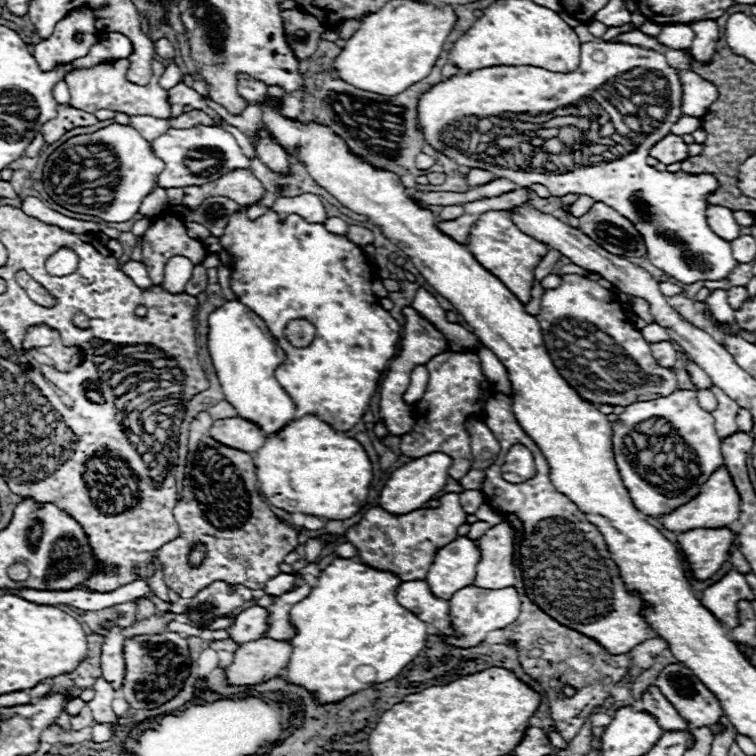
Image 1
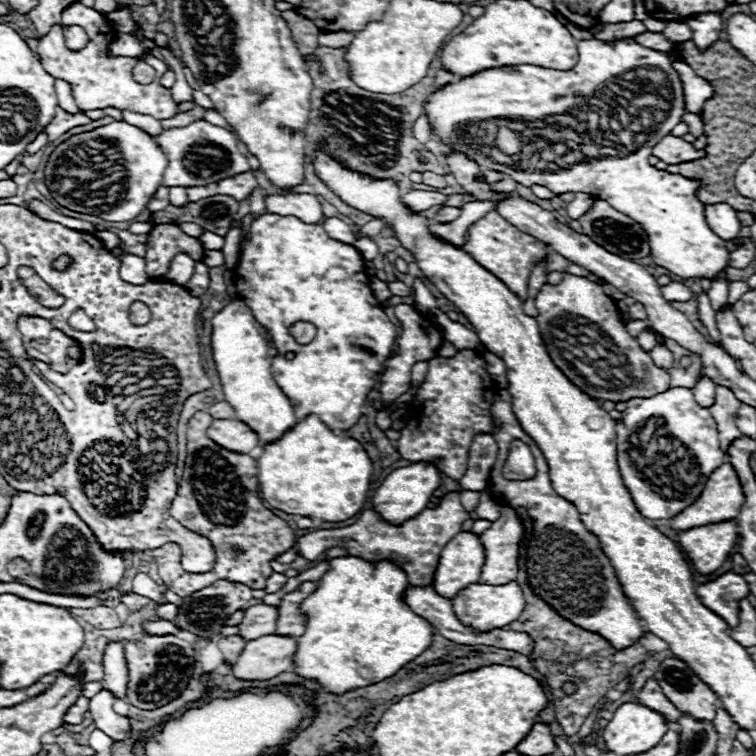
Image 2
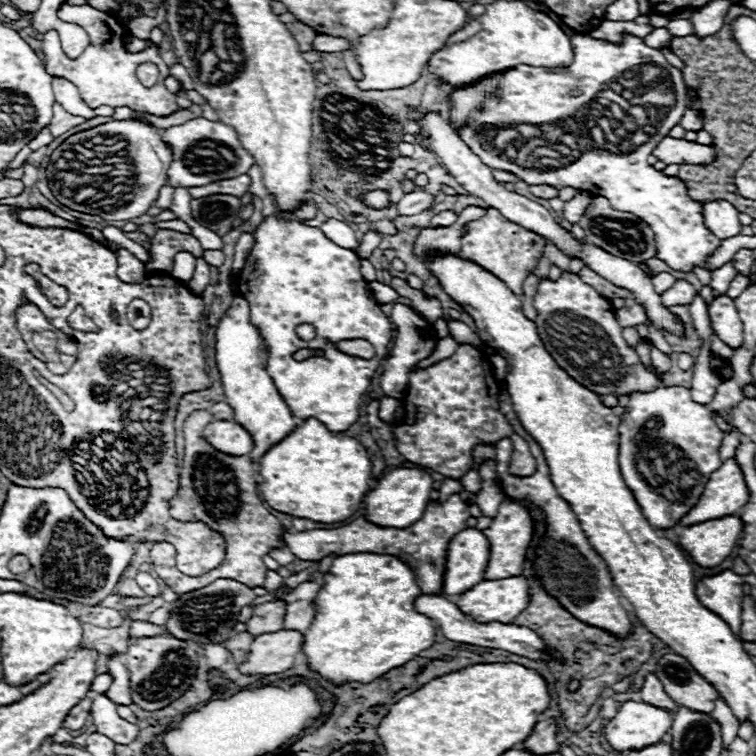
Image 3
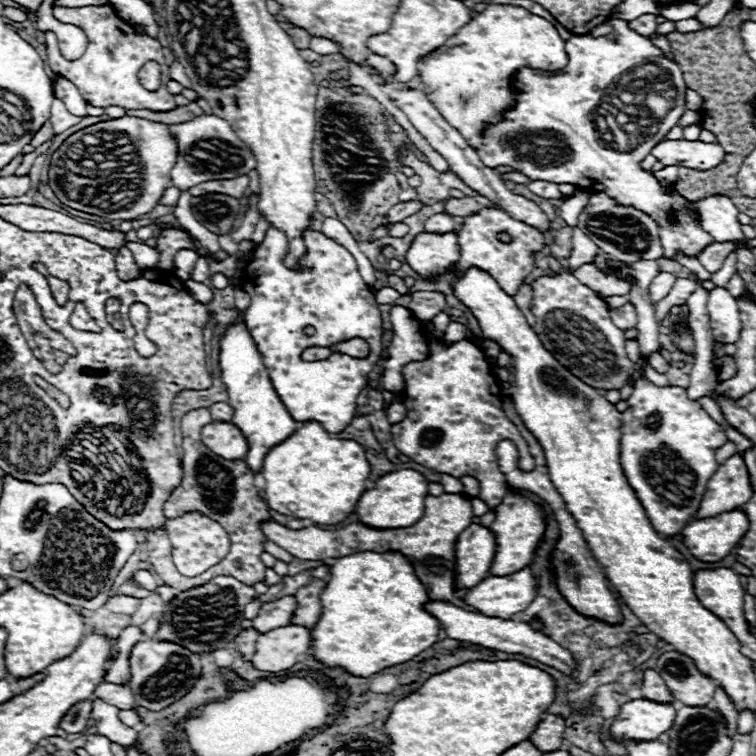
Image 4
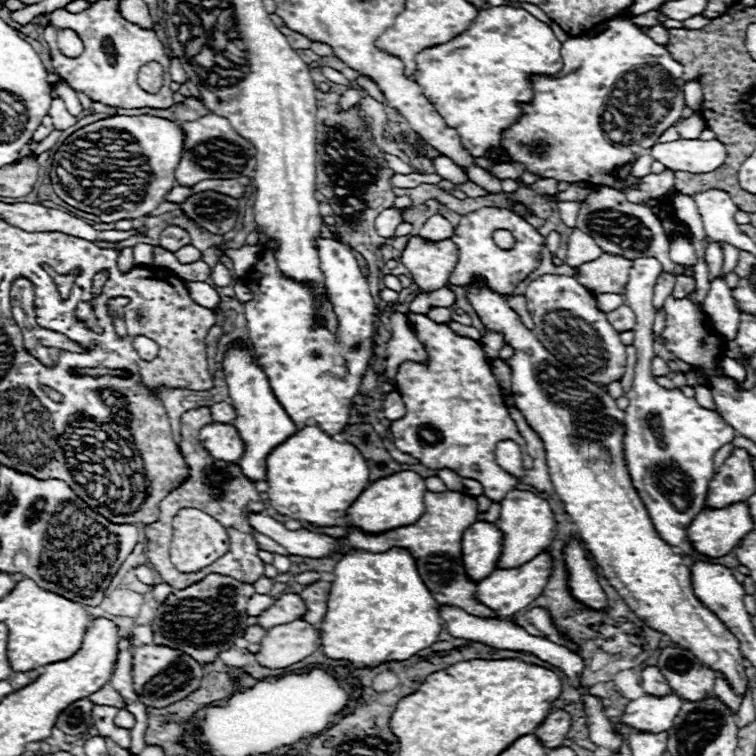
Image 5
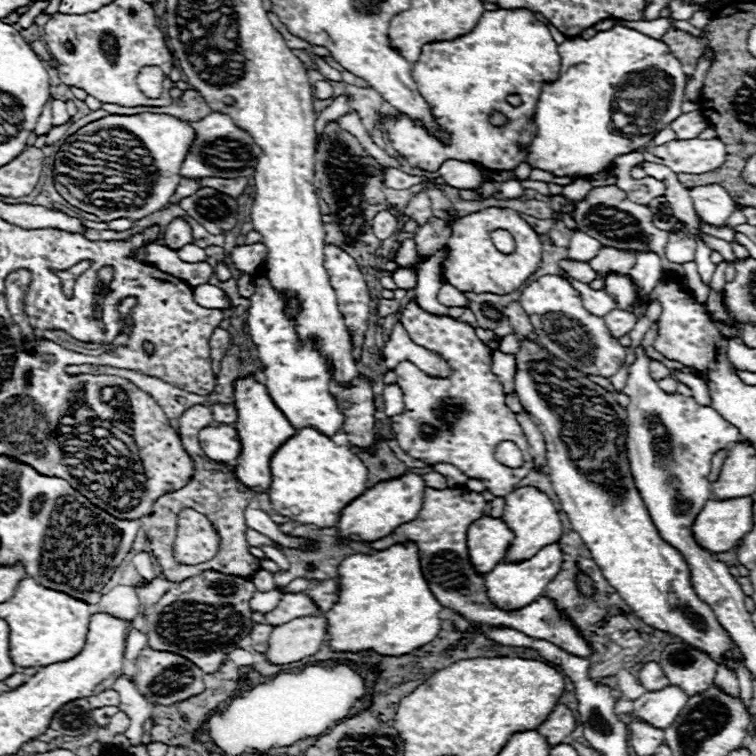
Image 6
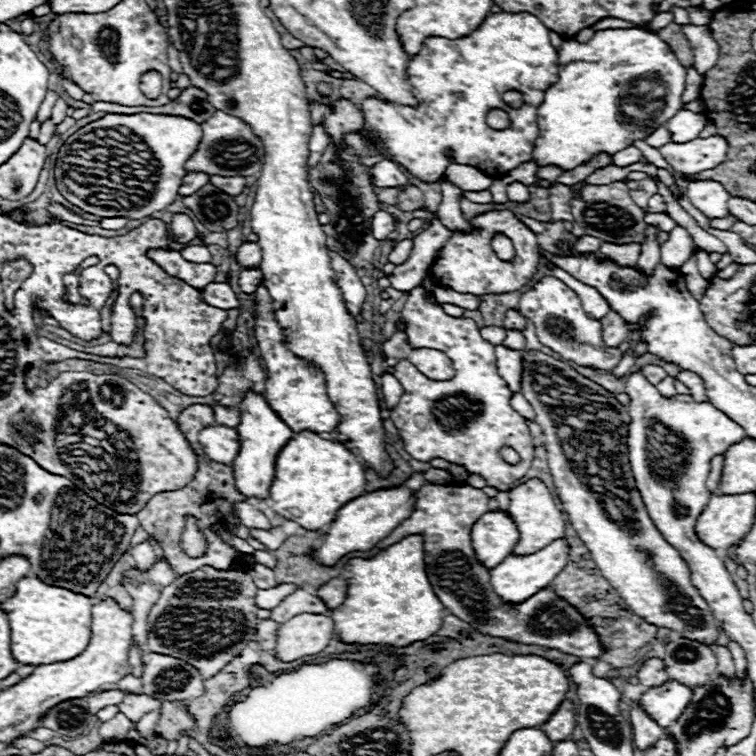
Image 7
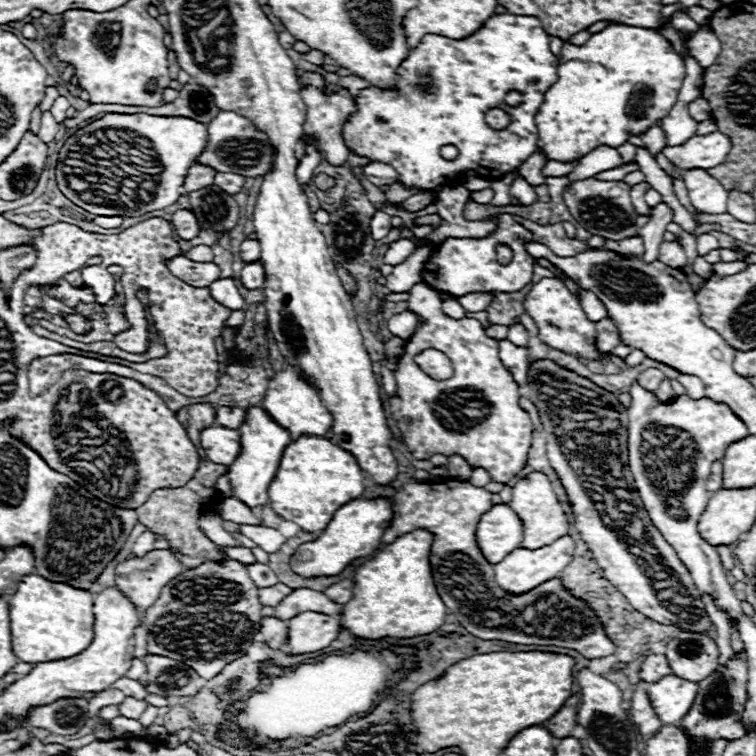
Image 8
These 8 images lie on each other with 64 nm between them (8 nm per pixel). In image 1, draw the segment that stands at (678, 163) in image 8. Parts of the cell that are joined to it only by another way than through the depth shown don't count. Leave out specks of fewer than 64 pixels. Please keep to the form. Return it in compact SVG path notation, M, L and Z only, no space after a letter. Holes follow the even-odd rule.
M668 134L662 140L658 140L652 148L650 148L650 156L656 158L662 164L672 164L672 162L682 162L684 158L688 158L686 152L688 144L682 142L680 136L676 134Z

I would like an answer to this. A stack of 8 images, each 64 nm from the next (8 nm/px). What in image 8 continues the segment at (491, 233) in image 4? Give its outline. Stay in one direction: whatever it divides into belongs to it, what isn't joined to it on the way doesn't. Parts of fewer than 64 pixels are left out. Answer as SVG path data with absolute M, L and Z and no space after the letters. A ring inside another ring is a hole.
M512 214L496 216L498 226L492 234L484 238L446 238L440 248L432 254L432 258L424 266L424 282L438 292L446 294L472 294L472 292L516 292L522 290L534 270L534 256L526 252L526 242L534 240L532 232L522 224L514 222ZM494 244L508 244L514 250L514 258L510 264L498 264L494 260Z

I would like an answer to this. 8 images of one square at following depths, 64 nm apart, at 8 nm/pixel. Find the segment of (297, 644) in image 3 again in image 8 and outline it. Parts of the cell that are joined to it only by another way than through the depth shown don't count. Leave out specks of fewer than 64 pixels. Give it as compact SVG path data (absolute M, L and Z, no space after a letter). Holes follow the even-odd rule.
M302 612L288 620L286 654L308 654L330 646L340 632L340 622L334 616L318 612Z

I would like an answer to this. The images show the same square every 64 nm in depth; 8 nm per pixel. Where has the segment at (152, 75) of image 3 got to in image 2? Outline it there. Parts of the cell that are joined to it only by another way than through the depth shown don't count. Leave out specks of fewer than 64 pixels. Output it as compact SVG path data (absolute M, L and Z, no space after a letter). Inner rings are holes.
M138 60L136 66L134 66L134 70L132 70L132 76L134 76L134 80L140 82L140 84L150 84L150 82L156 78L156 72L154 72L154 68L144 62L144 60Z

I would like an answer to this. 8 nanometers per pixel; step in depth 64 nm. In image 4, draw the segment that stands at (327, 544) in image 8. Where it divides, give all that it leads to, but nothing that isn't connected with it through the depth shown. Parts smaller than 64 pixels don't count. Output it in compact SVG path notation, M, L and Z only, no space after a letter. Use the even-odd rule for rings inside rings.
M394 470L384 474L380 480L376 480L376 486L372 490L364 492L364 498L360 498L360 506L356 506L358 520L372 526L372 528L408 528L424 514L424 498L428 496L428 480L424 474L416 470Z

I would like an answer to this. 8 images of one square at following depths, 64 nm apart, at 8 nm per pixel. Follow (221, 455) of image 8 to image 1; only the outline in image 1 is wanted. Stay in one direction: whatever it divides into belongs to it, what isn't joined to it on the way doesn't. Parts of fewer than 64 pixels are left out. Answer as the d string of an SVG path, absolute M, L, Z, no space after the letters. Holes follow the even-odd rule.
M240 416L214 420L210 434L218 442L224 442L224 446L232 446L232 448L244 450L244 452L256 452L266 442L262 428Z

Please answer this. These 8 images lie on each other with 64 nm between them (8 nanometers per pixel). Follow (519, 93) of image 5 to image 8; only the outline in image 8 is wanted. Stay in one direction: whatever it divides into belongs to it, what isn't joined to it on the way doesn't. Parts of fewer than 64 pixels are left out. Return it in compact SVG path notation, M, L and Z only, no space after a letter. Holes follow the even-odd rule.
M494 14L484 22L476 34L462 40L448 40L444 36L428 34L420 40L420 46L408 54L398 72L398 92L378 90L374 86L362 90L356 96L356 114L344 126L346 146L370 158L372 162L384 162L396 168L400 182L410 188L438 188L444 184L456 184L460 172L470 168L482 174L488 180L496 180L522 162L526 162L538 142L538 128L534 122L536 110L544 102L544 94L556 82L558 58L552 54L548 44L548 34L542 28L540 20L534 16L516 16L516 14ZM516 90L522 94L520 106L508 106L504 102L506 92ZM490 108L500 108L510 116L510 124L504 130L490 130L484 122L484 114ZM452 144L458 148L456 160L444 160L440 148Z

